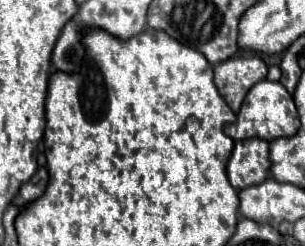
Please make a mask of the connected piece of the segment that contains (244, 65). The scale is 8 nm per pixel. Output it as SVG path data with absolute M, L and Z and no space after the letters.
M229 58L215 64L215 86L233 112L239 110L249 88L267 76L267 66L261 58Z

